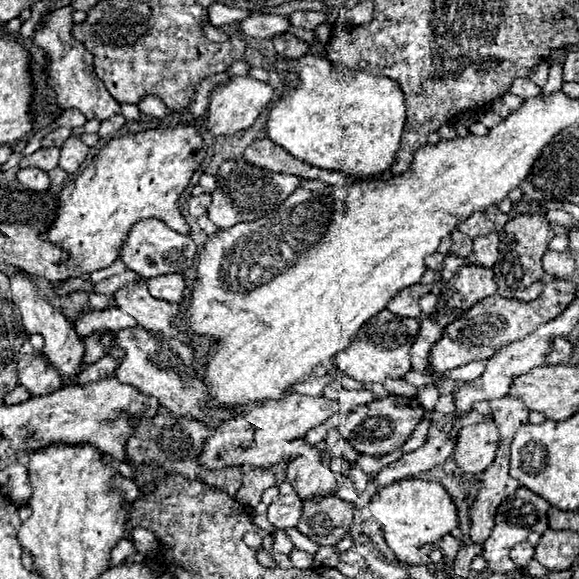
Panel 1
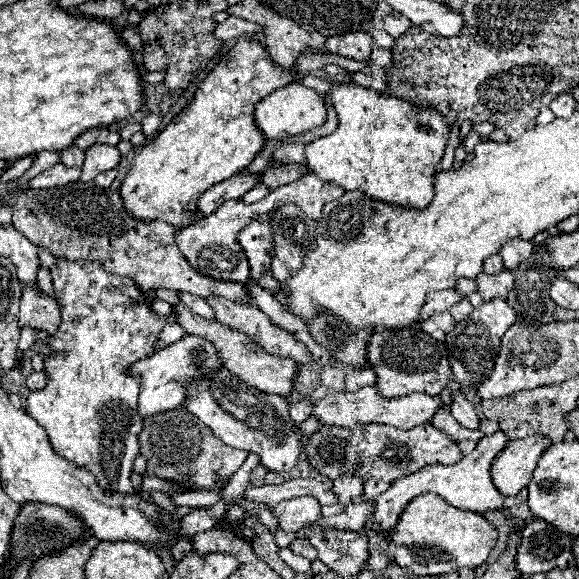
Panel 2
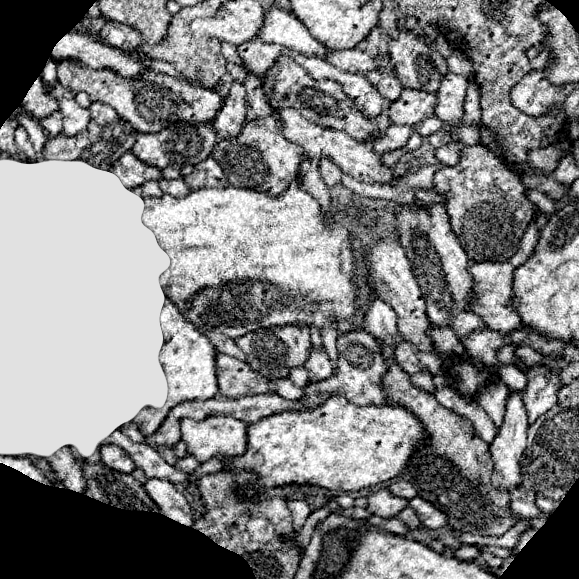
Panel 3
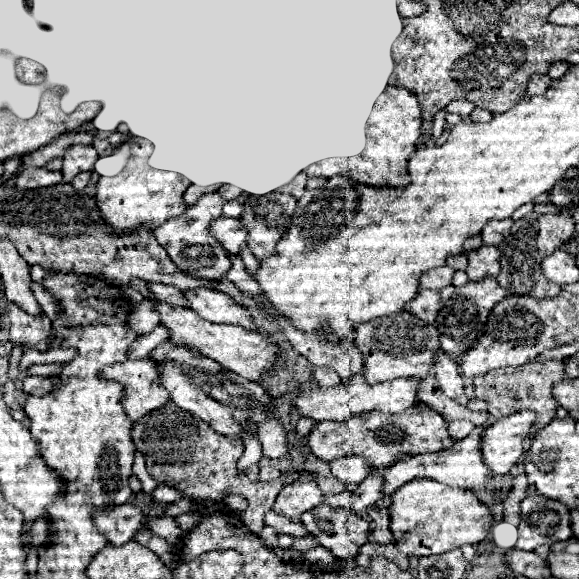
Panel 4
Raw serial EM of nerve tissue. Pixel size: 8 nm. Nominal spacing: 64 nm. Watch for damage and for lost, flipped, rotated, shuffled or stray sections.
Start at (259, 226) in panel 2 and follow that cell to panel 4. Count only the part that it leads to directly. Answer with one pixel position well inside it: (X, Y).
(229, 232)

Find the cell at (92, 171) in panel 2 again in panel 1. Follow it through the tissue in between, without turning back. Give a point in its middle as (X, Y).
(74, 153)

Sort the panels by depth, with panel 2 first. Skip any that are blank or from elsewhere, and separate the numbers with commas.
2, 4, 3, 1

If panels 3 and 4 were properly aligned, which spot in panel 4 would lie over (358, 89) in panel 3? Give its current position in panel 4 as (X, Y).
(358, 467)

